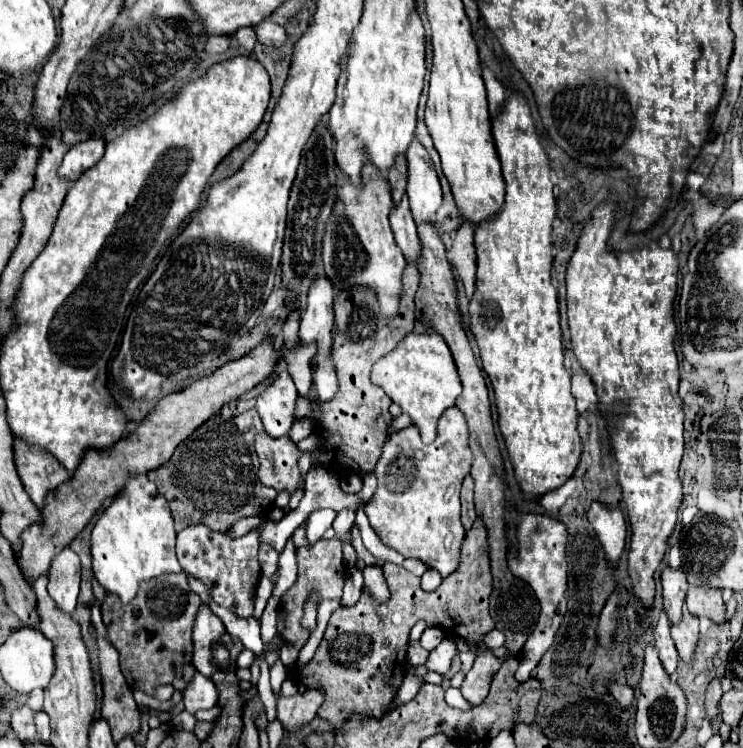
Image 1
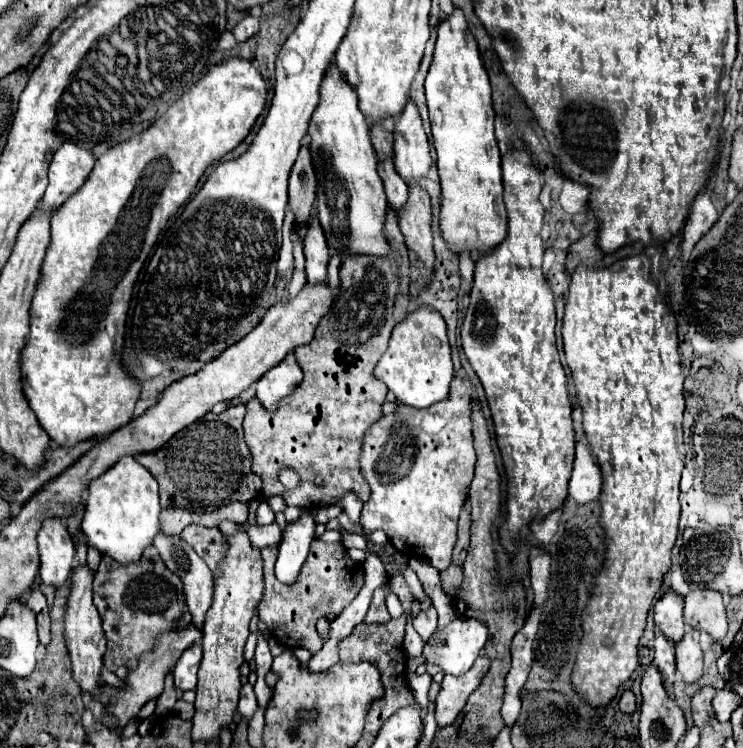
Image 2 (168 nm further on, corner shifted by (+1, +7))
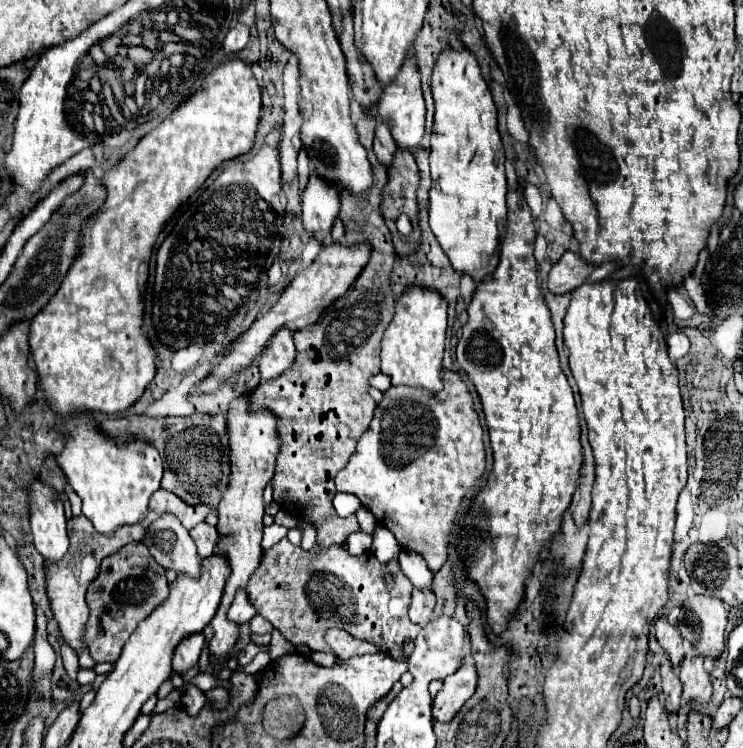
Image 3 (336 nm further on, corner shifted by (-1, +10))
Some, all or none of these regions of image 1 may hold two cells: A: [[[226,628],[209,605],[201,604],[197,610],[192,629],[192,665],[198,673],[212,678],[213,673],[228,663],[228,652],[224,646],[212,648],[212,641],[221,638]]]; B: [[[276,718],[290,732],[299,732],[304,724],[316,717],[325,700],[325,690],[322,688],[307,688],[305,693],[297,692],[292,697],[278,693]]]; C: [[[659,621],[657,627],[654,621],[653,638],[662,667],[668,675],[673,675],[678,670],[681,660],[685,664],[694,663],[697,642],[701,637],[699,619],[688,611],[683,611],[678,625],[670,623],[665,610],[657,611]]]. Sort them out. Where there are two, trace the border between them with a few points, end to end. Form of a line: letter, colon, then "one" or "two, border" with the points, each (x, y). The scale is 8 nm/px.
A: one
B: one
C: two, border (672, 625), (669, 633), (677, 656), (680, 659)

